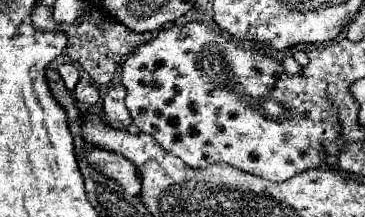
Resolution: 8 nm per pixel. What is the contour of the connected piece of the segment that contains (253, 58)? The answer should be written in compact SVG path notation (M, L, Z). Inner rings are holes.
M188 22L184 26L170 26L170 28L164 28L158 32L156 38L152 38L150 42L142 44L140 48L136 48L136 52L132 52L124 66L122 66L122 84L126 86L128 90L128 96L126 96L126 106L134 118L134 124L138 126L140 132L146 132L150 136L156 138L156 142L170 154L182 158L188 166L208 166L208 164L218 164L218 162L226 162L242 172L248 172L248 174L254 174L254 176L260 176L260 178L266 178L266 180L272 180L272 182L284 182L300 172L306 172L310 168L320 168L324 166L324 156L328 154L324 150L324 142L334 142L340 134L340 122L338 122L338 108L332 106L332 102L328 100L328 94L326 94L326 80L316 80L316 78L306 78L306 76L298 76L298 78L290 78L284 74L284 68L282 64L278 64L274 58L268 58L264 54L260 54L258 50L250 50L250 48L244 48L240 42L236 40L230 40L226 38L224 34L212 30L210 26L206 24L200 24L200 22Z

